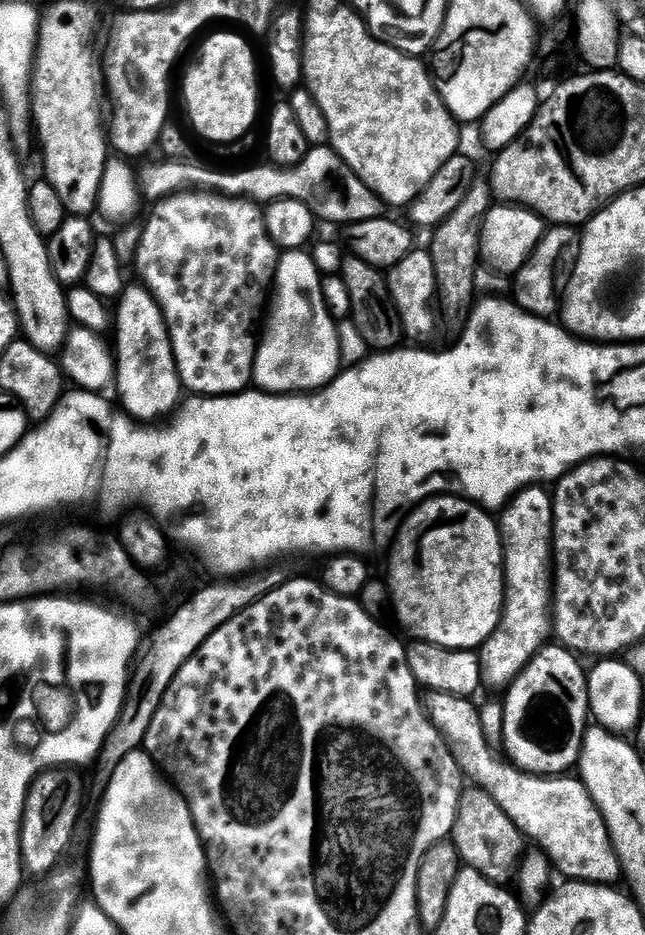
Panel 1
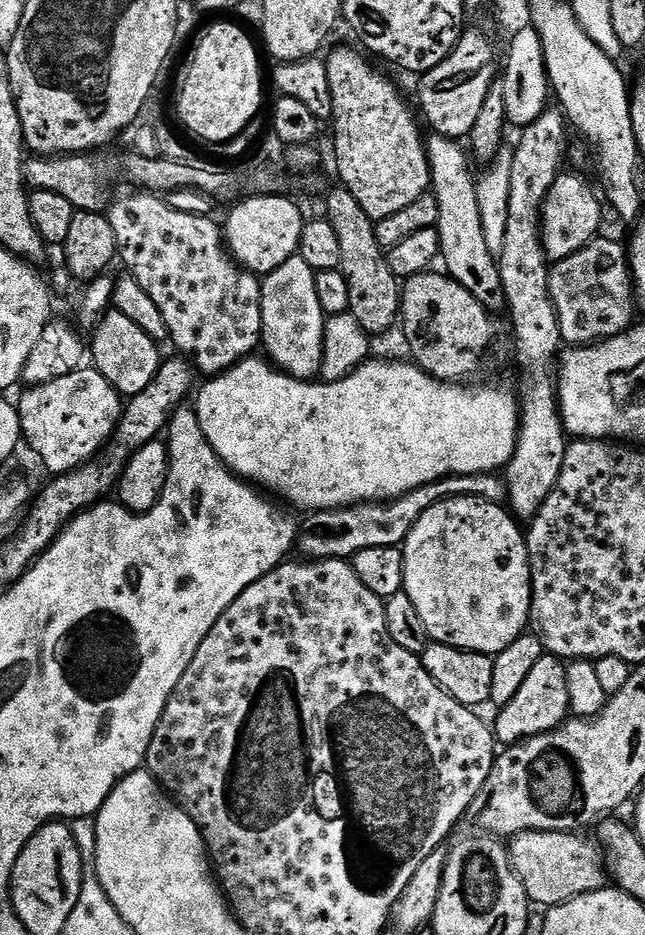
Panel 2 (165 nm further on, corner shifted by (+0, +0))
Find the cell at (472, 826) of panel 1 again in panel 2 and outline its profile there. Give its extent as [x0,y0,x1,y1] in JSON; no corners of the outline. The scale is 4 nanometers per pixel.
[506,830,606,909]

